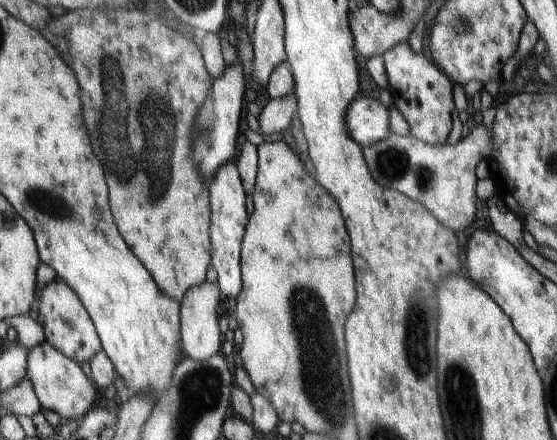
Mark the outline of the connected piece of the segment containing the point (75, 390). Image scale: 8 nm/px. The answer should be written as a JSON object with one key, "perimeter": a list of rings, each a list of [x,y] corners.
{"perimeter":[[[44,341],[28,350],[26,361],[26,378],[32,385],[36,398],[43,410],[58,414],[61,420],[81,420],[93,408],[95,400],[95,385],[88,375],[87,368],[70,360],[55,346]]]}

